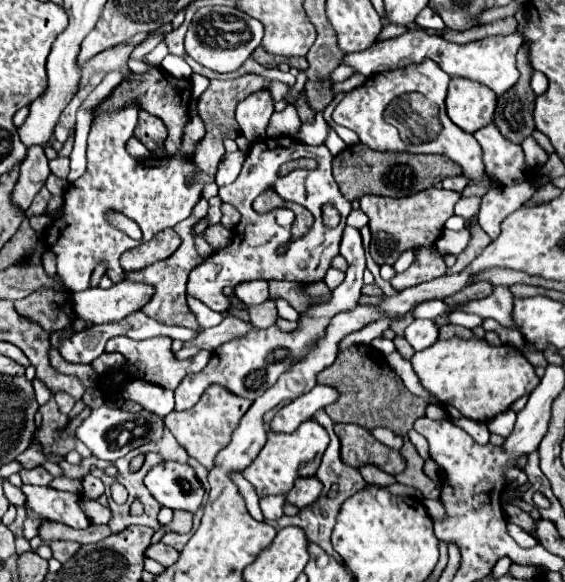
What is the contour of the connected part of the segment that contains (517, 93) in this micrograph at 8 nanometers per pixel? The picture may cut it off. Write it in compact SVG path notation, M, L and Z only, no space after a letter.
M526 46L518 50L518 70L520 80L510 88L510 92L504 92L498 96L498 106L494 112L492 124L506 136L506 140L514 144L522 144L532 132L534 132L534 100L536 94L530 88L530 64L528 64L528 52Z

